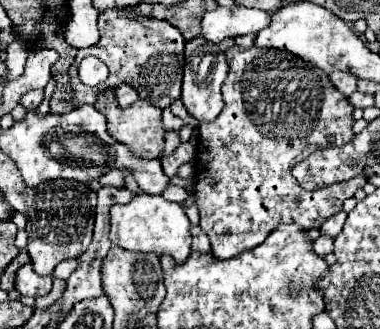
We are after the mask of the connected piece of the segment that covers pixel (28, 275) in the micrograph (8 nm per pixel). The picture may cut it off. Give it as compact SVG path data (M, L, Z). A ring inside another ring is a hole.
M28 265L20 267L16 273L16 289L22 295L30 295L30 297L40 297L50 293L52 287L52 277L40 277L34 273L34 269Z

